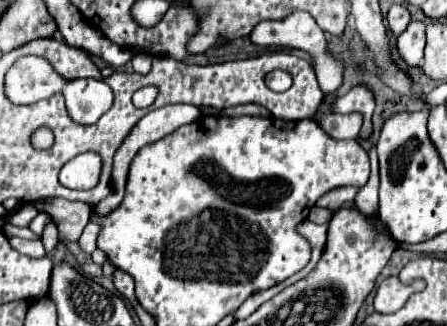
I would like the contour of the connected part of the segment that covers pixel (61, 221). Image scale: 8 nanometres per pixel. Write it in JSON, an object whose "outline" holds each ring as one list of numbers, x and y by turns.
{"outline":[[47,198,33,202,39,212,49,212,57,220,59,236,63,240,77,240,89,222,91,206,85,202,71,202,65,198]]}

